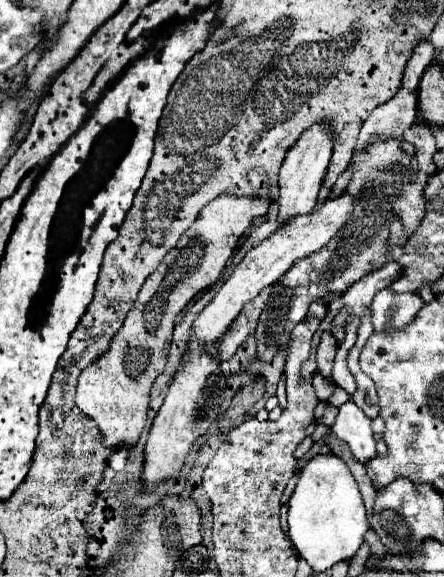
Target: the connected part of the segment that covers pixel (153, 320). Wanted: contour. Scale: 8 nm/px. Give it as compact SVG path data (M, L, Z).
M223 193L209 201L193 221L193 227L181 235L179 247L171 249L155 273L147 277L135 307L113 337L111 349L79 375L75 403L97 423L105 447L131 449L137 445L147 419L151 385L157 375L163 373L169 357L175 317L195 299L195 295L209 289L221 277L233 249L249 229L251 221L265 215L267 209L269 203L259 197L237 197L233 193Z

